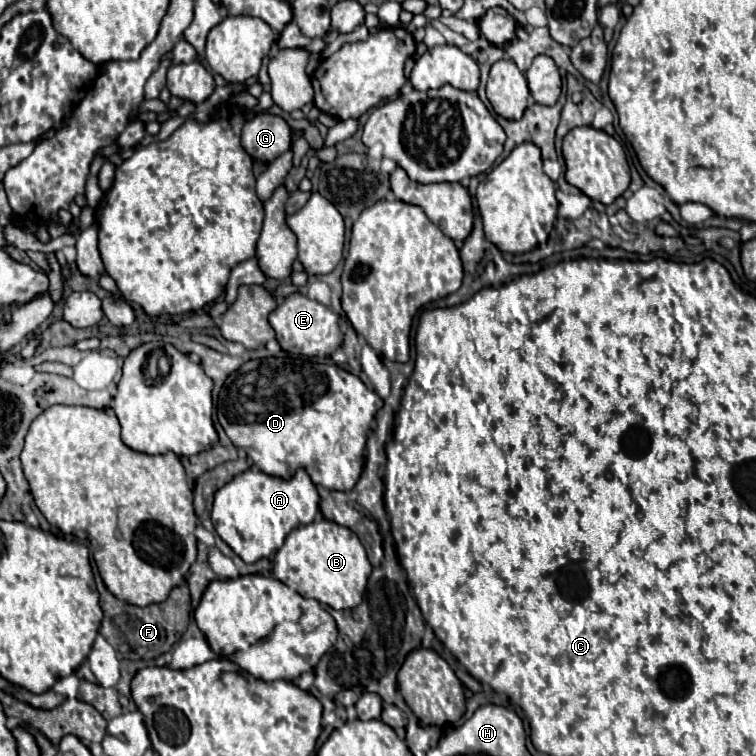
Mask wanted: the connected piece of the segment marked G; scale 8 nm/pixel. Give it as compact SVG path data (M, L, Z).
M258 114L242 128L244 150L260 162L272 162L292 144L292 130L284 118L274 114Z

